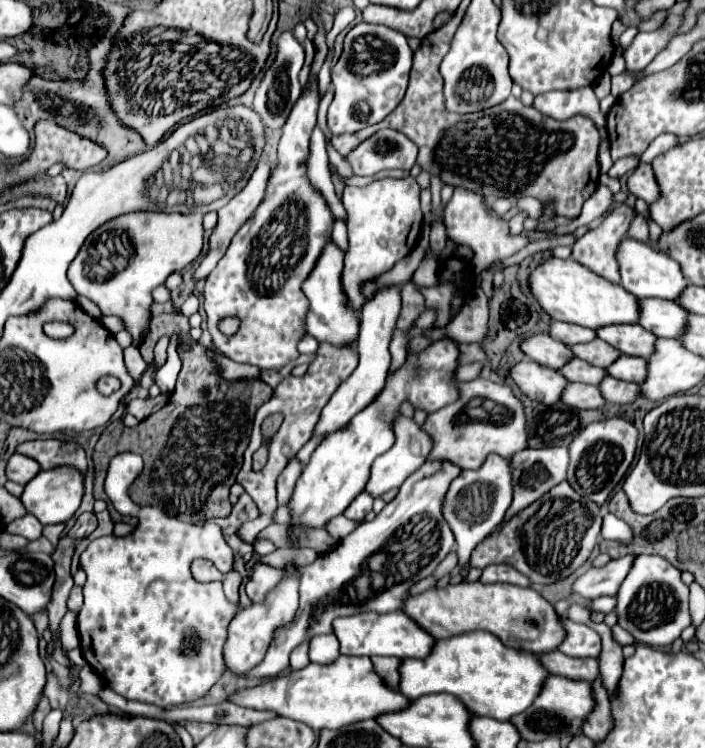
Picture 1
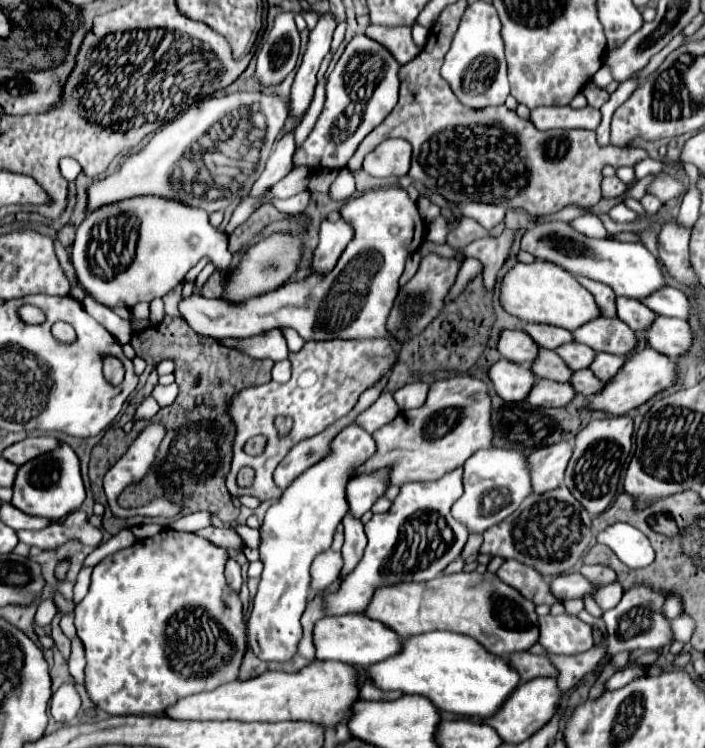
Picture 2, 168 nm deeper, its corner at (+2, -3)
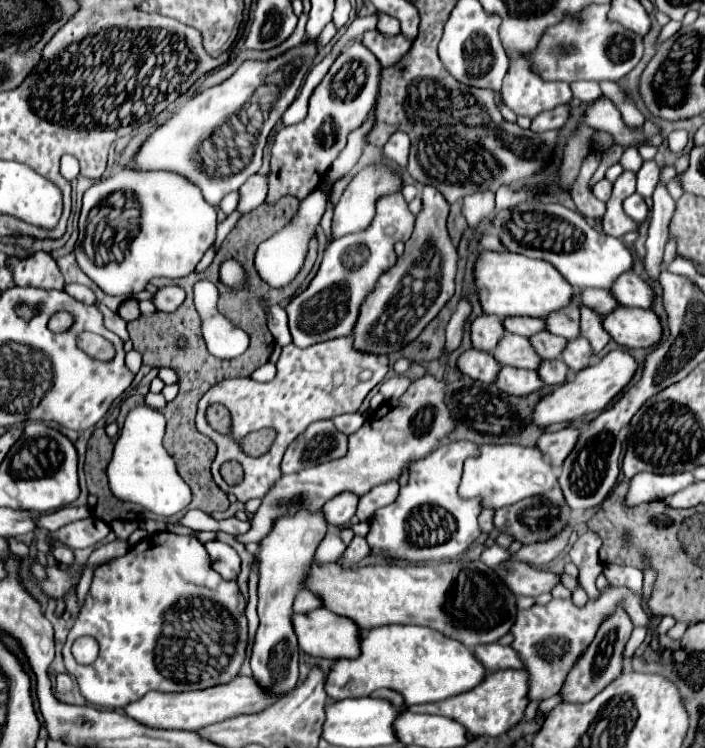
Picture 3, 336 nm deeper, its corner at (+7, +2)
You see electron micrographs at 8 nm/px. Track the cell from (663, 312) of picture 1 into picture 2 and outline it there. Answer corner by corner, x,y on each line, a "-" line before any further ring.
618,298
616,308
618,308
618,318
624,324
628,324
634,332
646,332
658,318
656,312
652,312
640,300
632,300
632,298

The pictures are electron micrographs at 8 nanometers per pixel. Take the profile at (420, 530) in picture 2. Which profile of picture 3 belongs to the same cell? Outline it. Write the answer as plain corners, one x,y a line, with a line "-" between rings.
453,441
447,445
441,445
431,455
413,461
409,467
409,481
399,489
399,495
393,503
387,507
381,507
375,511
371,519
371,531
367,535
367,541
375,555
389,555
395,559
407,559
407,561
439,561
443,557
457,557
463,551
467,551
473,541
481,535
479,529
479,513
483,511
479,499
463,499
457,493
461,473
463,473
463,461
469,457
477,457
479,447
471,441

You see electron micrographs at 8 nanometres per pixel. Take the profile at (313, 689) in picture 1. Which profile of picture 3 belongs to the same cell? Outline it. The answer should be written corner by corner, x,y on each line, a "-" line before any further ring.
237,675
233,681
225,685
215,685
213,689
205,691
193,691
193,693
149,693
141,697
139,701
127,705
123,711
131,719
155,727
155,729
185,729
185,731
197,731
201,727
237,717
237,715
249,715
249,713
259,713
265,707
273,705
277,697
269,697
253,677
241,677

